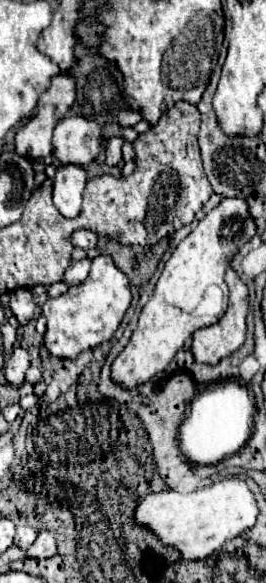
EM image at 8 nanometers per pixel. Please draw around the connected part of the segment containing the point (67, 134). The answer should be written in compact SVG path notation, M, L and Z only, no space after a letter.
M85 117L61 119L53 131L53 155L63 165L87 165L101 151L101 127Z

